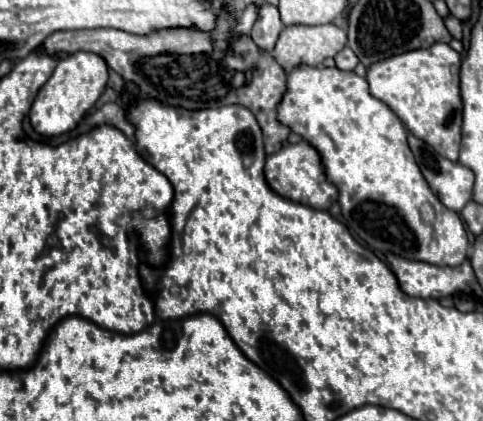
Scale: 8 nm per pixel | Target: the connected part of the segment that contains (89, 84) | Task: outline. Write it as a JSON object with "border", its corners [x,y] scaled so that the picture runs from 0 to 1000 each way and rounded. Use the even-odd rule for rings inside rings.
{"border":[[[155,124],[122,143],[106,185],[81,214],[68,252],[64,252],[64,295],[77,314],[97,323],[122,323],[130,314],[151,309],[176,266],[209,233],[226,190],[226,162],[213,133],[193,124]]]}

